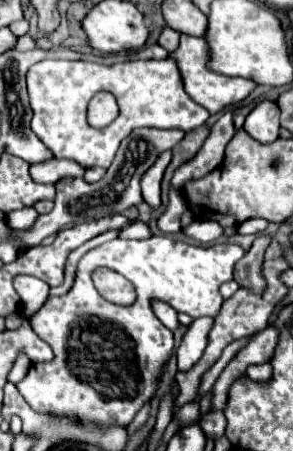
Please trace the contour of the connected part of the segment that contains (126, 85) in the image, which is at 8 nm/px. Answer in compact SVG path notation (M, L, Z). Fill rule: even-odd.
M127 60L116 65L98 65L87 61L40 61L28 69L28 97L32 107L32 131L52 151L56 159L72 159L84 169L104 167L114 161L114 153L124 137L138 127L162 127L192 131L206 123L210 113L194 103L182 87L182 79L174 61ZM96 91L110 91L120 107L118 117L102 129L94 129L86 121L86 101Z

